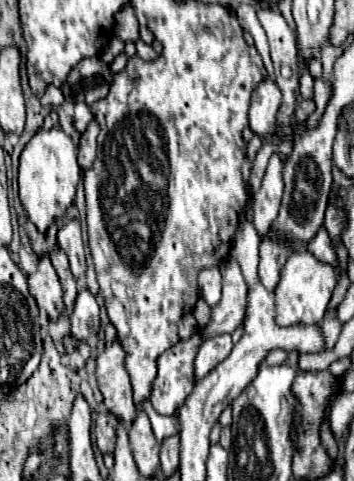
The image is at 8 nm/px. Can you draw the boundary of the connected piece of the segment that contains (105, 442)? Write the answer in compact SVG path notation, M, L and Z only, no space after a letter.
M100 406L100 414L96 420L96 444L102 454L112 454L116 448L116 430L118 430L118 420Z

